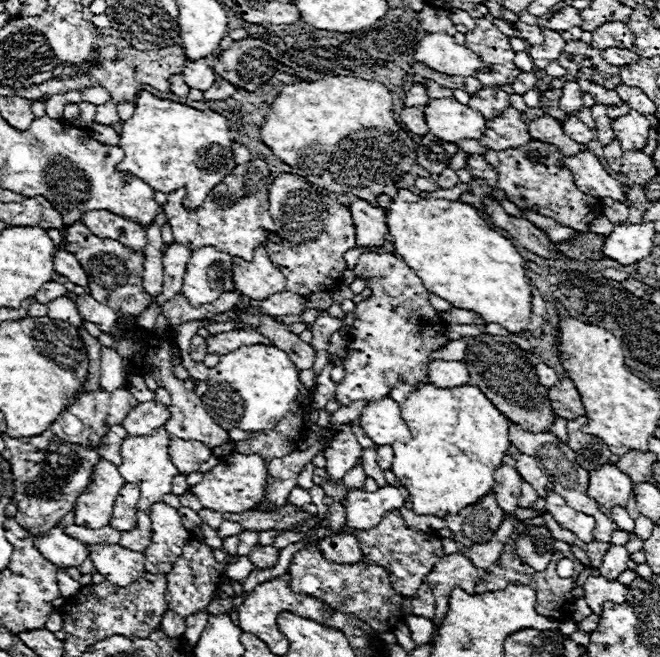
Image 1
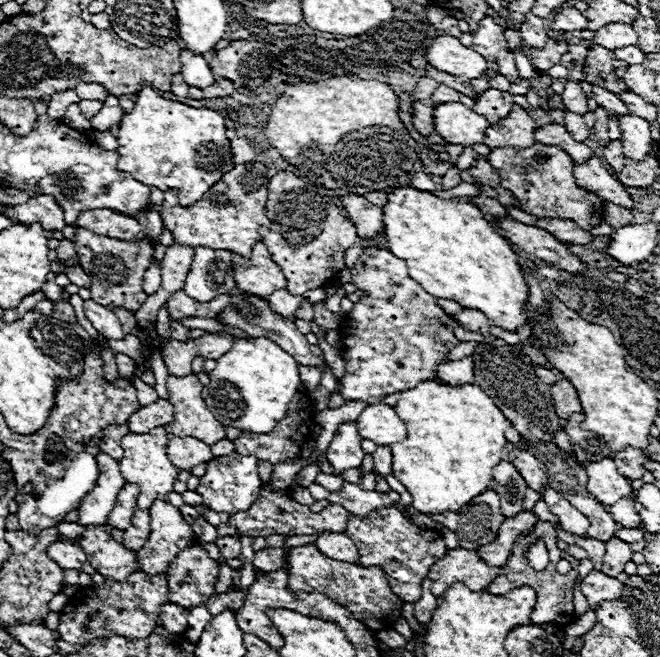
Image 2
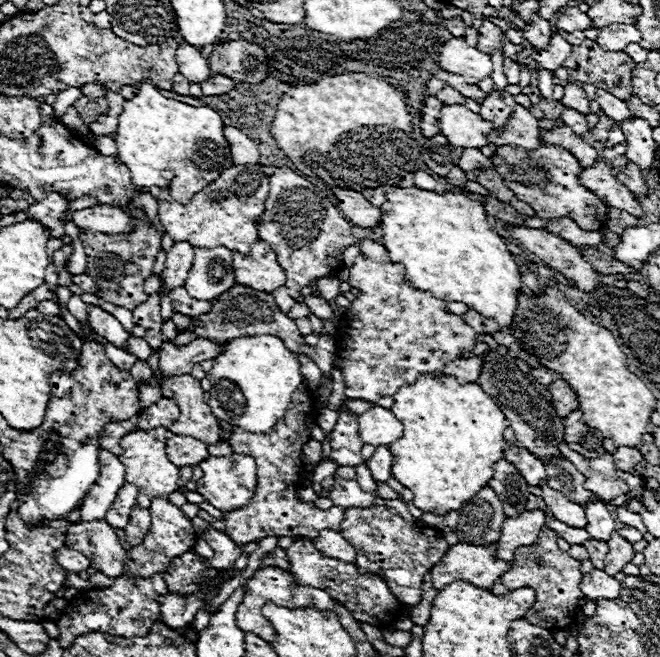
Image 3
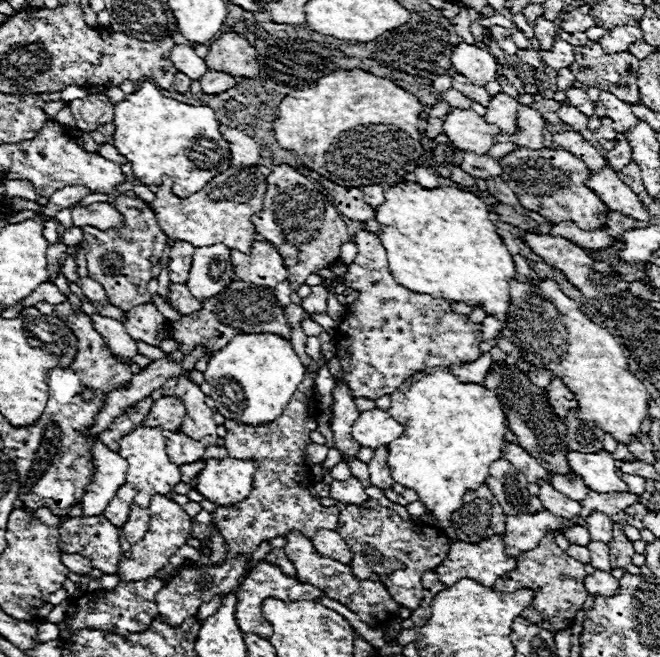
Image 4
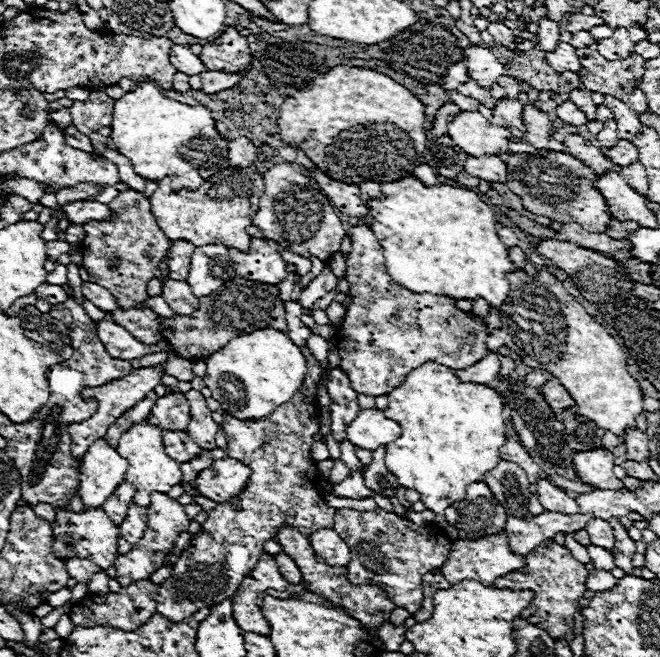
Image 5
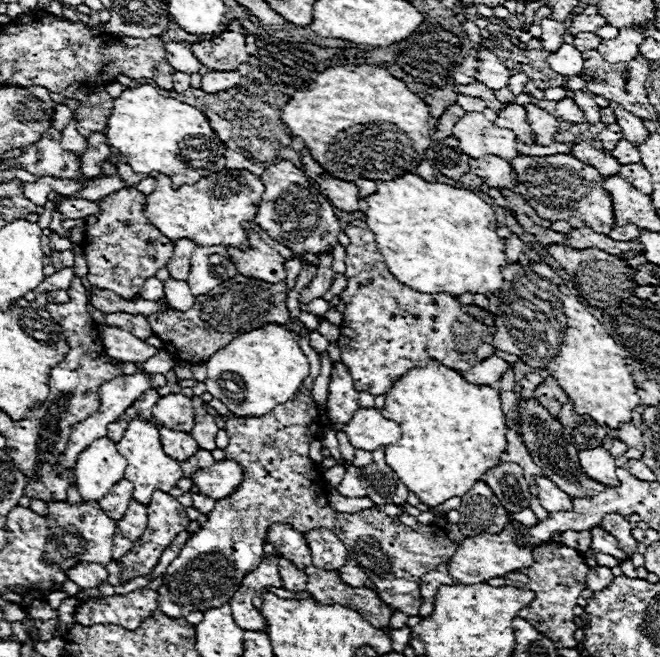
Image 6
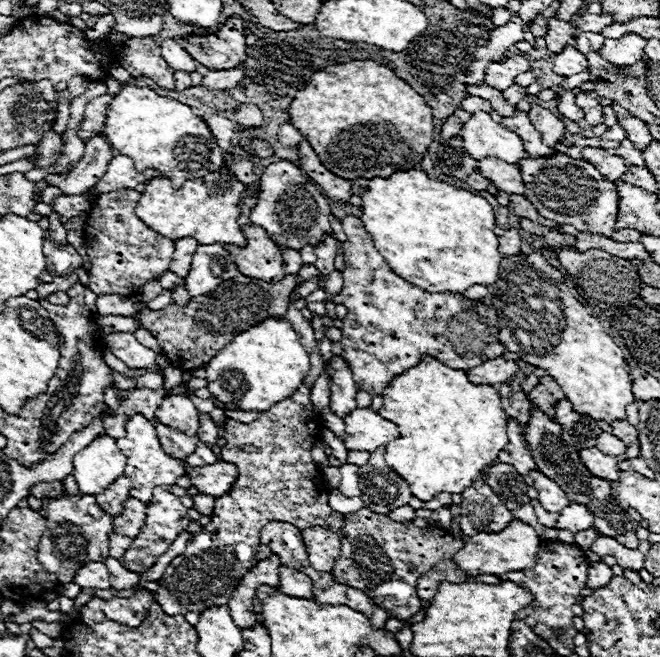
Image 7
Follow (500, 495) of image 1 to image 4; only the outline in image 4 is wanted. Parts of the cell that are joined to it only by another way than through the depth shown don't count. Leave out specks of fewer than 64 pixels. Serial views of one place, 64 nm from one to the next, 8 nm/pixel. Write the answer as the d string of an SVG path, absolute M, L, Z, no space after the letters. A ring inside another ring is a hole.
M496 460L496 464L492 464L486 484L496 494L496 500L500 500L506 516L518 516L528 512L530 492L526 488L526 476L508 460Z

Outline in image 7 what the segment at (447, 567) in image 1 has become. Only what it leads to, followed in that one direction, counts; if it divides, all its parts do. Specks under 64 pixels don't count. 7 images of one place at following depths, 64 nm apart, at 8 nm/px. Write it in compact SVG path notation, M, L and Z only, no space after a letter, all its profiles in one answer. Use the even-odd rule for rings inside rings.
M512 520L508 528L500 532L480 532L476 536L470 536L464 548L452 558L466 574L476 576L476 574L504 574L504 572L514 572L514 570L526 570L536 566L536 552L540 548L540 538L536 530L520 520Z

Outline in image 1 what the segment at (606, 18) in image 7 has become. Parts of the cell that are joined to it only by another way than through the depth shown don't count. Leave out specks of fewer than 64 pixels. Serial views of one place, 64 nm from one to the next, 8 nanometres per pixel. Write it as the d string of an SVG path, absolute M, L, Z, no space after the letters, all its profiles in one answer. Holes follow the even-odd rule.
M566 6L562 10L558 10L546 24L544 28L550 28L550 30L556 30L556 32L564 32L564 30L570 30L574 26L582 26L582 18L578 14L576 8L572 6Z

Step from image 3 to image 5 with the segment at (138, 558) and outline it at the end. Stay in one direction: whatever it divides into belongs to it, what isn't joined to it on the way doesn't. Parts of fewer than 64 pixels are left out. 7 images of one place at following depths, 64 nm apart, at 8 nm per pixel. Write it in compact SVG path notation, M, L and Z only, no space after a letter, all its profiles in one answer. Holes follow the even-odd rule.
M152 492L152 502L148 506L148 528L146 528L144 538L140 542L136 542L128 554L118 556L116 562L114 562L114 566L116 566L118 574L120 574L118 584L126 588L126 586L130 586L130 584L134 584L138 580L148 580L150 574L154 574L164 564L166 554L174 546L174 540L178 538L180 532L188 530L188 526L190 526L190 518L186 516L182 504L178 504L168 494Z

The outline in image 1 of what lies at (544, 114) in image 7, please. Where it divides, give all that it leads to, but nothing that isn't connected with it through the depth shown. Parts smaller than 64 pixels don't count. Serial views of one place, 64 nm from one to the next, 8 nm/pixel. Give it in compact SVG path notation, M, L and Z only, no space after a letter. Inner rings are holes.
M508 108L504 116L496 120L488 120L488 128L484 128L484 140L478 140L482 146L490 150L504 150L504 148L518 148L532 140L528 132L528 120L516 108Z

